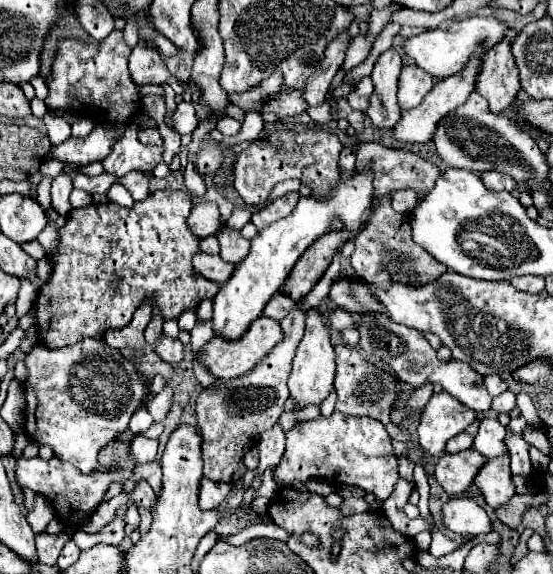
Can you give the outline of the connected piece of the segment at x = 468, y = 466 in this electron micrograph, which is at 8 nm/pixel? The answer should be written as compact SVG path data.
M475 449L445 453L435 465L435 479L449 495L457 497L471 485L471 481L475 479L477 471L483 467L485 461L487 459Z

